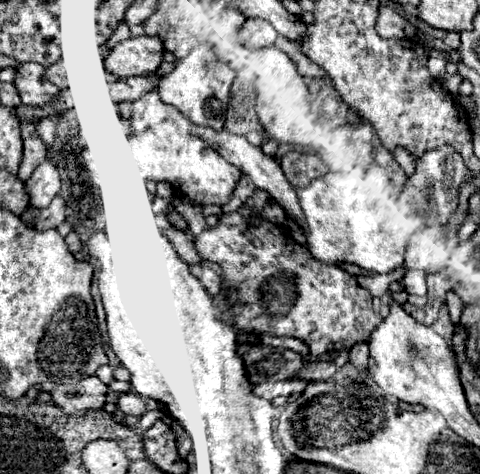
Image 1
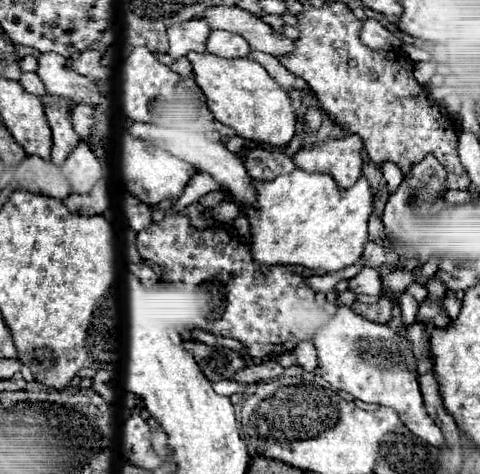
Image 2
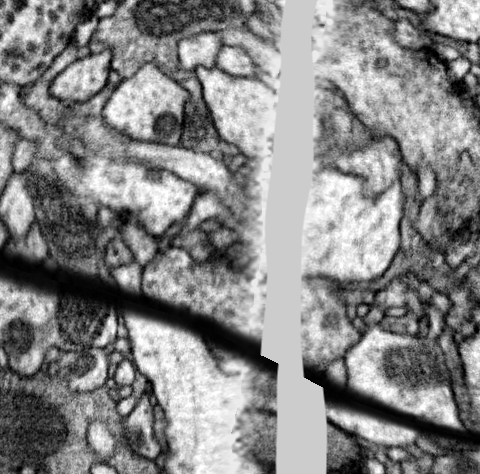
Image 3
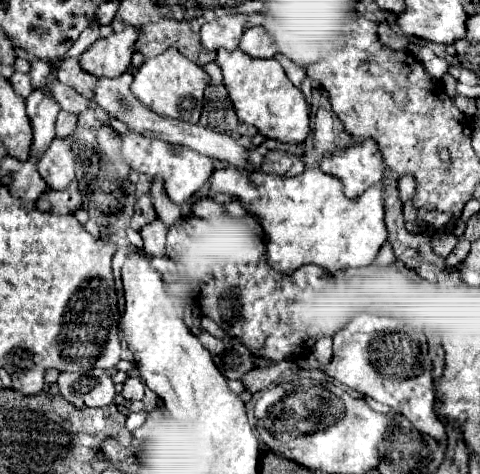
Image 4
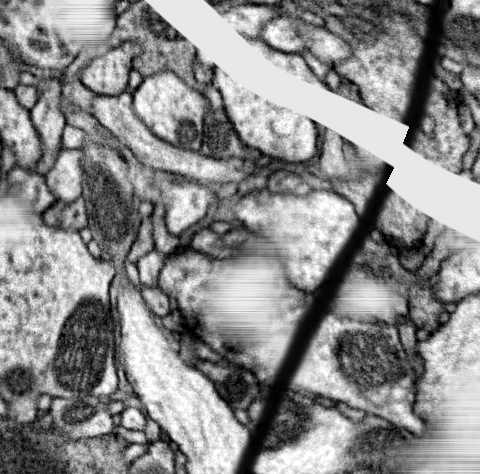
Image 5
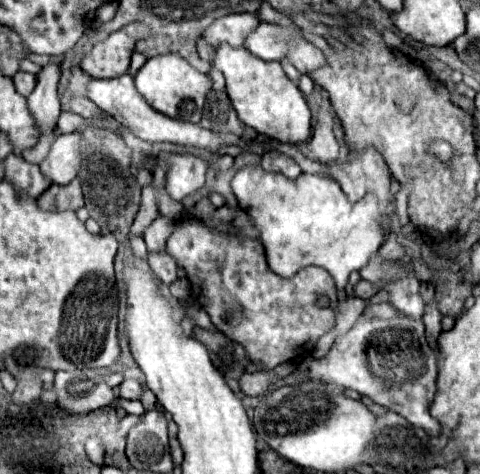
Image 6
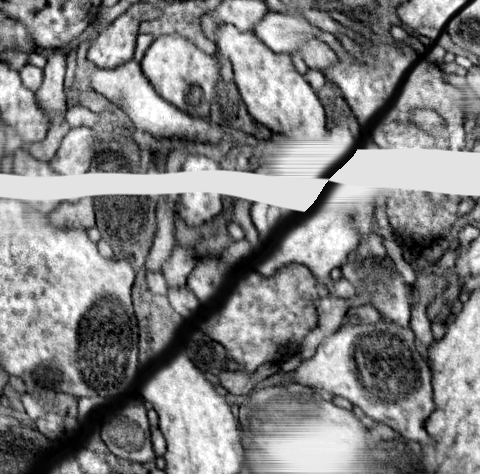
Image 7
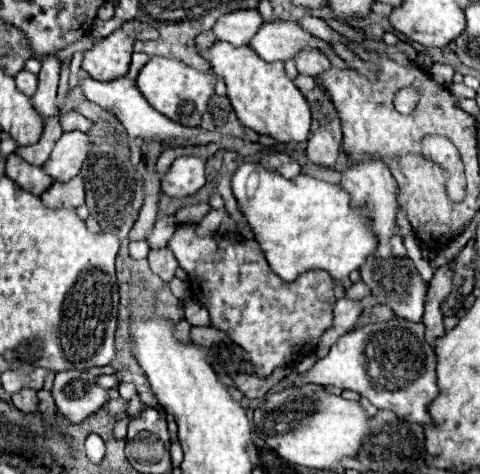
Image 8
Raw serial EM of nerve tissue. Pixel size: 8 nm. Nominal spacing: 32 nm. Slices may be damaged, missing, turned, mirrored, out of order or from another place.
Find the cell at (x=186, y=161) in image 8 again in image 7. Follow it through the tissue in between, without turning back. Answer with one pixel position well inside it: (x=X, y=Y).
(x=202, y=198)

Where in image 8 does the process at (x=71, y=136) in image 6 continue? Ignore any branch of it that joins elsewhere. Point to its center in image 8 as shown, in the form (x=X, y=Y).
(x=71, y=152)

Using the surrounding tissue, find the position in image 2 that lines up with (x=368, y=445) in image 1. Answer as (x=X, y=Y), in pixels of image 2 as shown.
(x=326, y=443)

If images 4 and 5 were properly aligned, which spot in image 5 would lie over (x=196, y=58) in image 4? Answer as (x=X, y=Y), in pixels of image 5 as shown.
(x=192, y=78)

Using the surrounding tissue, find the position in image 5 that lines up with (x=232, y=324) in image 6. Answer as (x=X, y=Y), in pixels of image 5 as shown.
(x=239, y=351)

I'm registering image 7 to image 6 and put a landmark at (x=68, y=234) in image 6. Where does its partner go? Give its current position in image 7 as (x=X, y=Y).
(x=79, y=255)

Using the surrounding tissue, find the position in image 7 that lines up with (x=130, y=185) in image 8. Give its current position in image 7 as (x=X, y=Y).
(x=142, y=205)

